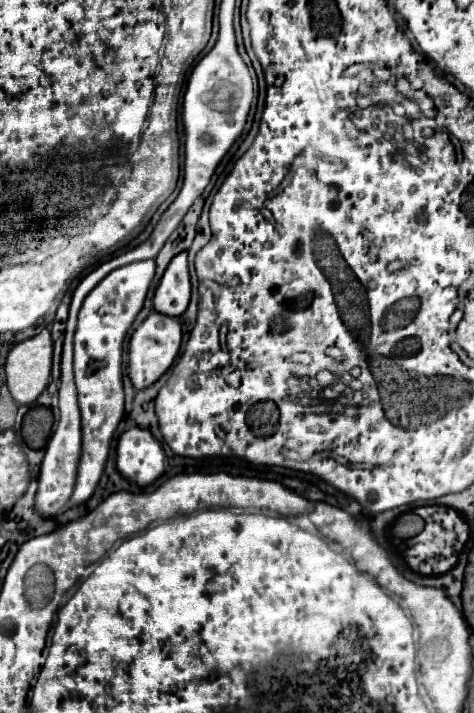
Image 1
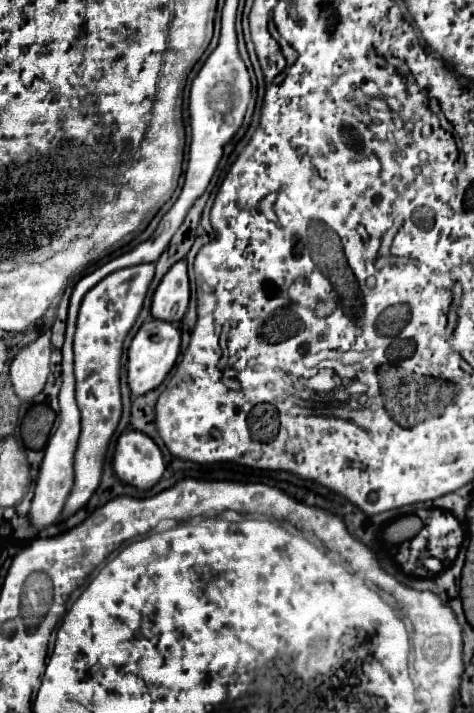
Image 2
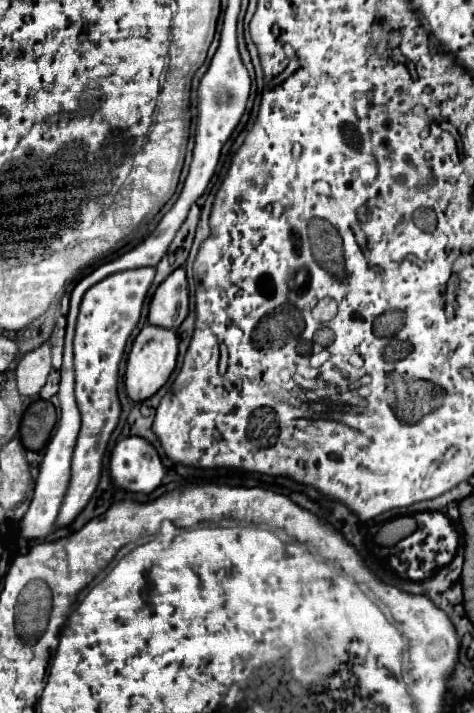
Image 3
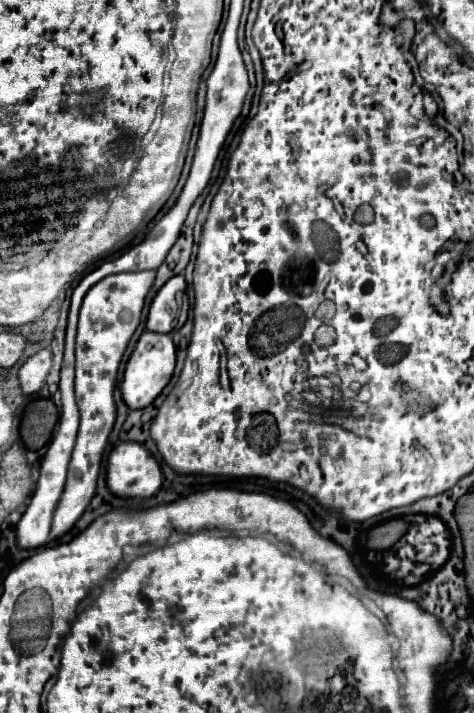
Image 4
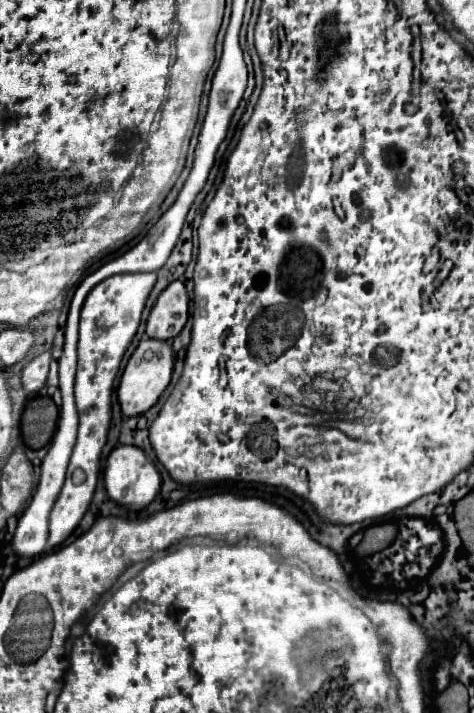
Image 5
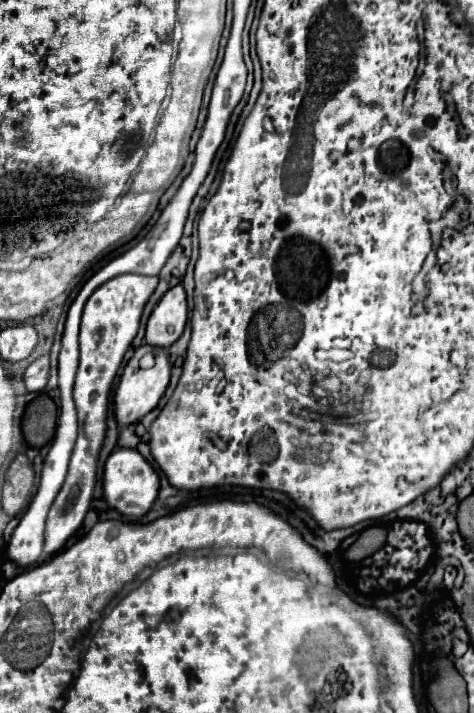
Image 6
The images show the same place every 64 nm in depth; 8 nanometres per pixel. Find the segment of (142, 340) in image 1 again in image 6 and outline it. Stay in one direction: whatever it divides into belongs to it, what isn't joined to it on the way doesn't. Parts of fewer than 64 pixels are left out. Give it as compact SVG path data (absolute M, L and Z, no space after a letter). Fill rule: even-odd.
M142 344L134 356L130 358L130 362L126 364L122 376L120 376L120 384L116 388L116 394L114 394L114 406L116 406L116 420L120 426L124 424L132 424L132 422L138 422L142 416L146 416L152 408L156 408L156 404L160 402L160 398L164 396L166 392L166 386L170 382L170 358L168 358L168 350L160 348L160 346L150 346L150 344ZM146 352L152 352L154 358L156 358L156 364L152 368L146 368L142 370L138 366L140 358L146 354Z

